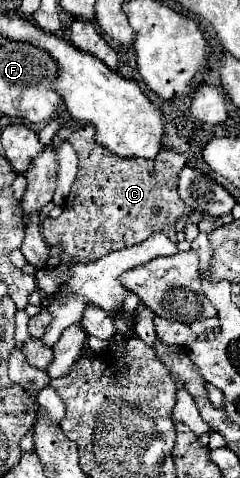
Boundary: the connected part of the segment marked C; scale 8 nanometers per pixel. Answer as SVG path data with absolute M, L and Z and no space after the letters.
M94 127L84 129L68 137L70 145L78 153L78 177L64 203L64 211L58 219L44 219L42 233L48 245L60 245L60 265L52 271L38 269L38 289L52 295L56 285L68 281L68 265L72 259L96 261L116 249L124 249L146 241L152 233L162 231L170 239L176 239L176 221L188 213L188 207L178 197L178 173L186 165L186 159L176 151L160 149L156 159L118 157L94 141Z

